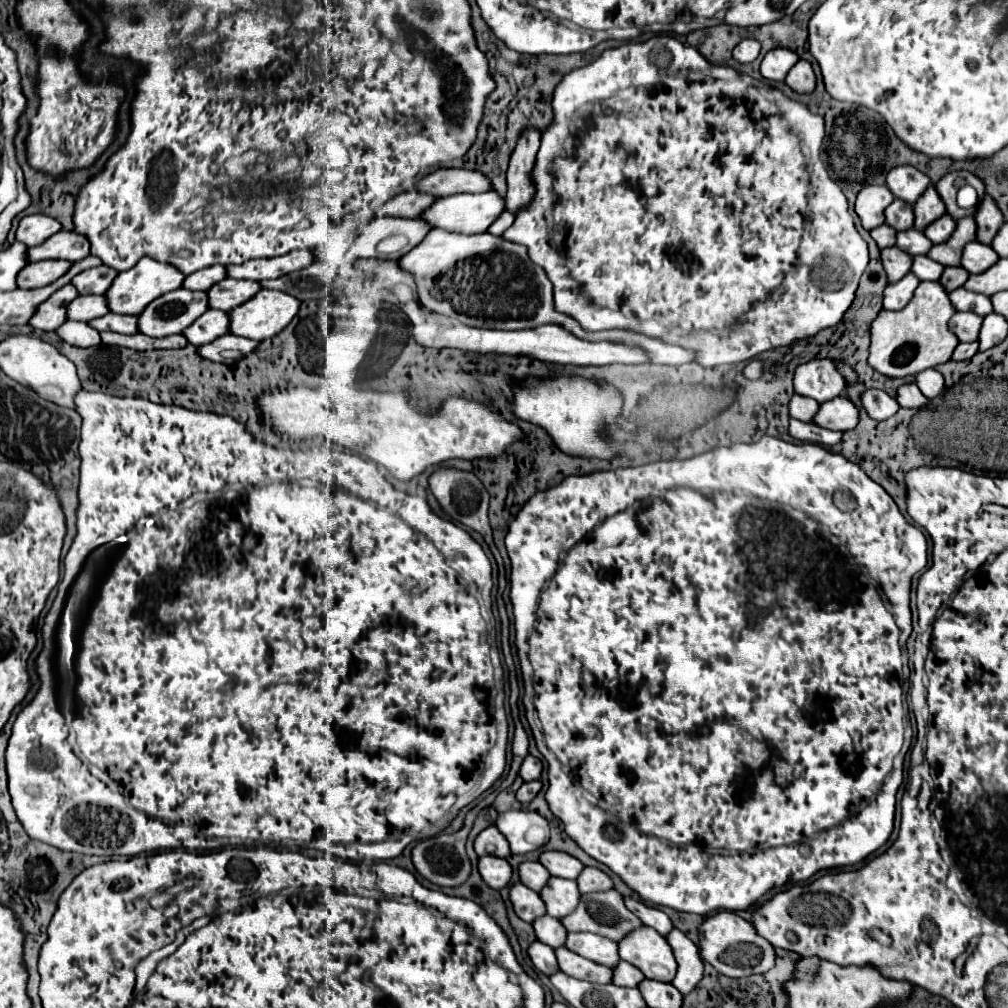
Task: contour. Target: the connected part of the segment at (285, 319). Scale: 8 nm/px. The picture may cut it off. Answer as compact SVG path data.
M262 289L250 301L230 311L230 331L240 337L264 341L280 333L298 313L300 301L276 289Z

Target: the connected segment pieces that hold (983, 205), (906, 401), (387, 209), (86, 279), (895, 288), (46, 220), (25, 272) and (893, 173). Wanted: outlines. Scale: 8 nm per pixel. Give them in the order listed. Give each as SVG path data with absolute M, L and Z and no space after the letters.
M984 195L984 199L978 203L974 219L978 225L978 241L986 245L992 243L996 231L1004 225L1004 215L990 195Z
M916 383L902 385L902 387L898 389L896 401L898 401L900 407L914 407L914 409L922 409L922 407L928 405L928 397L918 389Z
M408 191L400 193L390 203L380 207L380 213L390 215L390 217L420 217L438 197L430 193L420 193L420 191Z
M100 265L100 267L92 267L92 269L82 271L78 277L72 279L72 285L78 289L80 295L90 295L90 293L104 295L116 275L118 275L118 271L114 271L112 267Z
M908 273L898 283L890 283L884 289L884 309L898 311L898 309L906 307L908 301L912 299L912 295L914 295L914 289L918 287L918 283L920 281L914 277L914 273Z
M44 213L28 215L28 217L24 217L20 221L18 231L16 231L16 239L22 241L28 247L36 247L36 245L44 243L48 237L52 237L60 229L62 229L62 225L54 217L48 217Z
M38 261L28 263L18 273L18 287L20 289L36 289L42 285L54 283L58 277L62 277L72 267L70 261Z
M902 165L902 167L890 169L886 177L886 185L898 199L906 203L914 203L926 191L926 187L930 185L930 179L916 167Z

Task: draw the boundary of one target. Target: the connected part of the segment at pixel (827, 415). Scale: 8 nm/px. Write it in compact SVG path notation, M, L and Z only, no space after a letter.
M846 395L822 403L818 415L814 417L816 425L834 431L850 431L858 425L858 421L860 421L860 411Z

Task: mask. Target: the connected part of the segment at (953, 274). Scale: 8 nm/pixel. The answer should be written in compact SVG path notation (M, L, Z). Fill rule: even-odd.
M944 267L944 273L940 277L940 283L950 293L950 291L962 287L968 277L970 277L970 273L966 269L962 269L962 267Z

